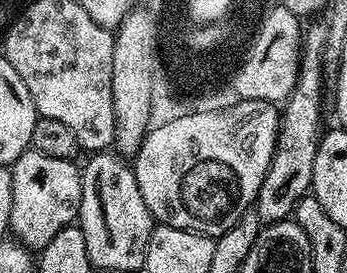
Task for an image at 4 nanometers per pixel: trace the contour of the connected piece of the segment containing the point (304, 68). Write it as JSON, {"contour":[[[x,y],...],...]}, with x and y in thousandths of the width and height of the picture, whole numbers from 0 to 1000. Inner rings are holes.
{"contour":[[[939,88],[885,92],[873,110],[862,201],[862,271],[844,333],[810,385],[804,513],[775,626],[752,670],[752,700],[735,718],[729,777],[749,813],[830,806],[847,784],[856,744],[896,707],[902,582],[914,582],[919,509],[937,484],[931,458],[931,190],[942,168]]]}

